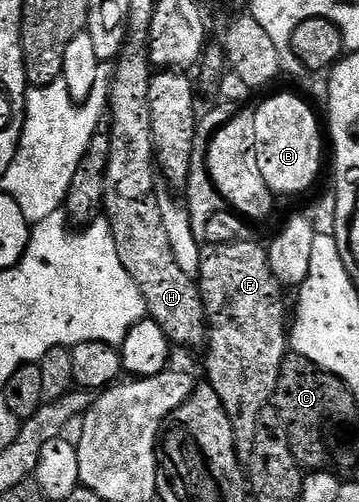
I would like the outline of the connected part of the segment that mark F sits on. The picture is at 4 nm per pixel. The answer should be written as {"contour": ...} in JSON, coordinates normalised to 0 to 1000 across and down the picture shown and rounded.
{"contour":[[[646,480],[630,484],[607,484],[591,496],[574,498],[568,502],[565,514],[560,518],[560,536],[554,542],[554,570],[557,570],[557,584],[563,592],[563,604],[571,610],[571,639],[579,645],[579,677],[577,677],[577,697],[582,695],[582,709],[571,715],[571,739],[582,745],[582,755],[577,755],[579,769],[593,771],[599,775],[599,783],[610,783],[610,799],[621,799],[621,815],[632,823],[632,831],[643,839],[643,851],[652,855],[652,871],[655,871],[655,886],[660,892],[674,892],[682,882],[680,867],[685,863],[688,875],[694,880],[705,882],[716,875],[716,841],[727,835],[727,817],[735,811],[747,813],[752,809],[755,797],[760,793],[760,785],[766,783],[766,775],[772,773],[772,761],[777,759],[777,735],[788,727],[788,719],[794,717],[799,701],[808,697],[811,691],[811,659],[808,653],[799,649],[799,635],[794,643],[794,588],[797,582],[788,578],[783,562],[766,552],[766,544],[755,540],[755,528],[749,526],[749,502],[741,498],[735,490],[727,492],[716,484],[671,484],[674,480]]]}

